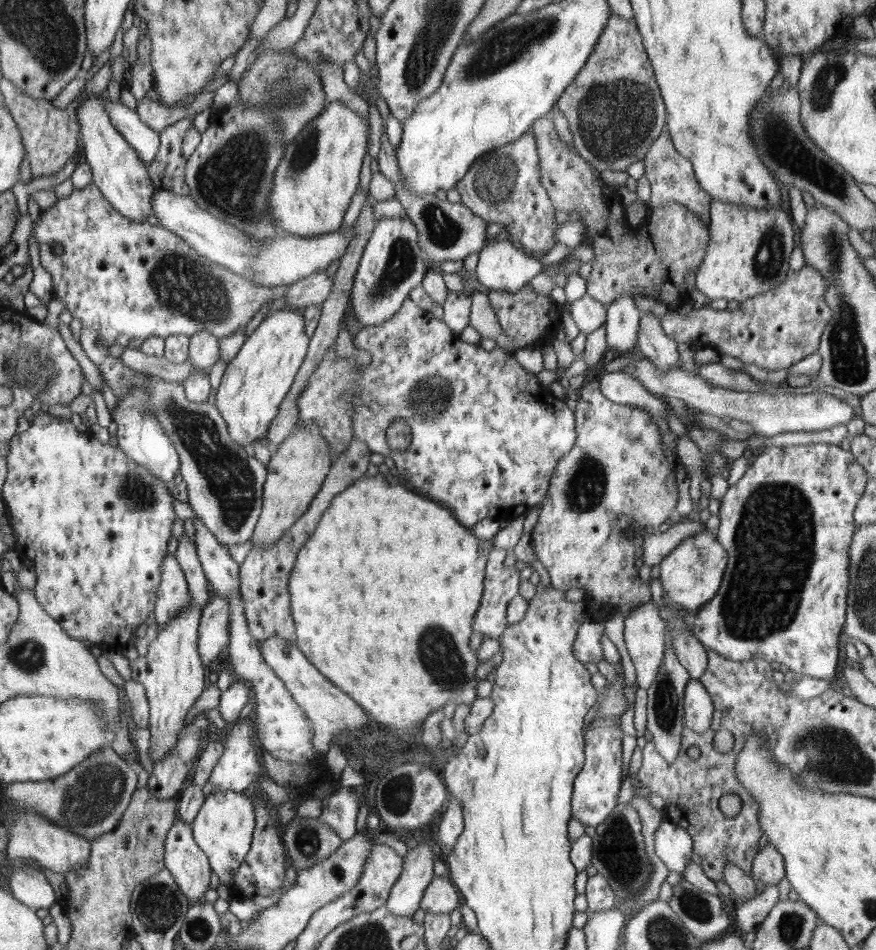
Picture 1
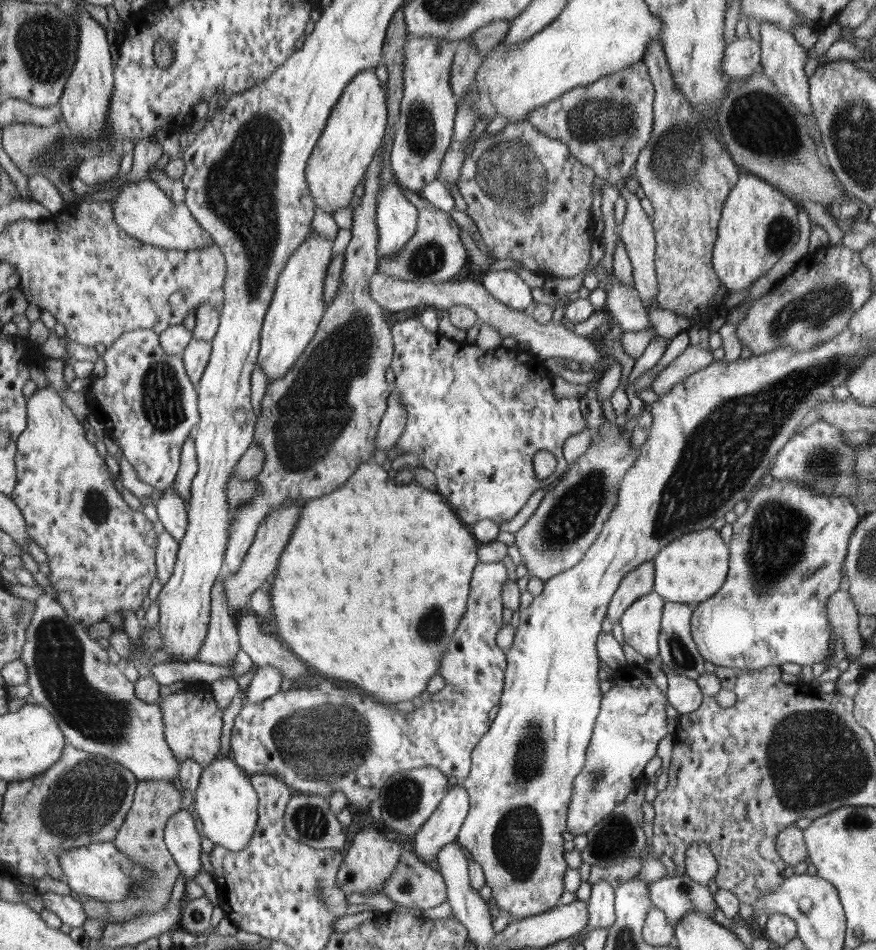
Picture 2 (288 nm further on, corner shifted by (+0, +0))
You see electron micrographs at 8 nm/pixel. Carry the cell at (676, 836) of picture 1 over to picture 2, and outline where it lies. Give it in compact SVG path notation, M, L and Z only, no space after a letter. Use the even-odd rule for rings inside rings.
M691 842L689 850L685 854L685 874L705 888L711 882L711 878L715 878L717 860L715 860L713 852L707 848L707 844Z

